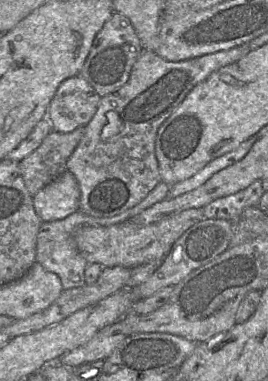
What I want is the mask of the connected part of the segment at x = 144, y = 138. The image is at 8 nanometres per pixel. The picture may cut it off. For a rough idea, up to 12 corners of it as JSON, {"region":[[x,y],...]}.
{"region":[[246,43],[167,61],[142,49],[66,162],[78,211],[110,217],[161,180],[160,125]]}

